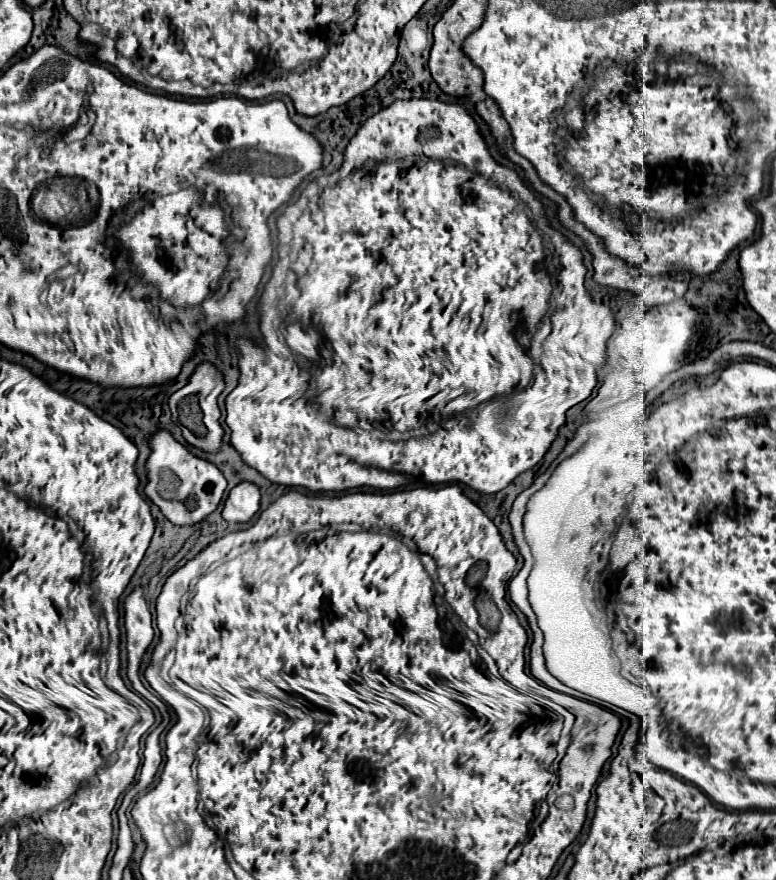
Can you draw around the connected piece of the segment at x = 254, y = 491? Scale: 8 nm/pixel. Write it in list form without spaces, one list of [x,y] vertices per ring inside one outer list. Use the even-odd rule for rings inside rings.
[[[252,482],[234,486],[224,502],[222,518],[226,522],[248,522],[260,508],[260,490]]]

